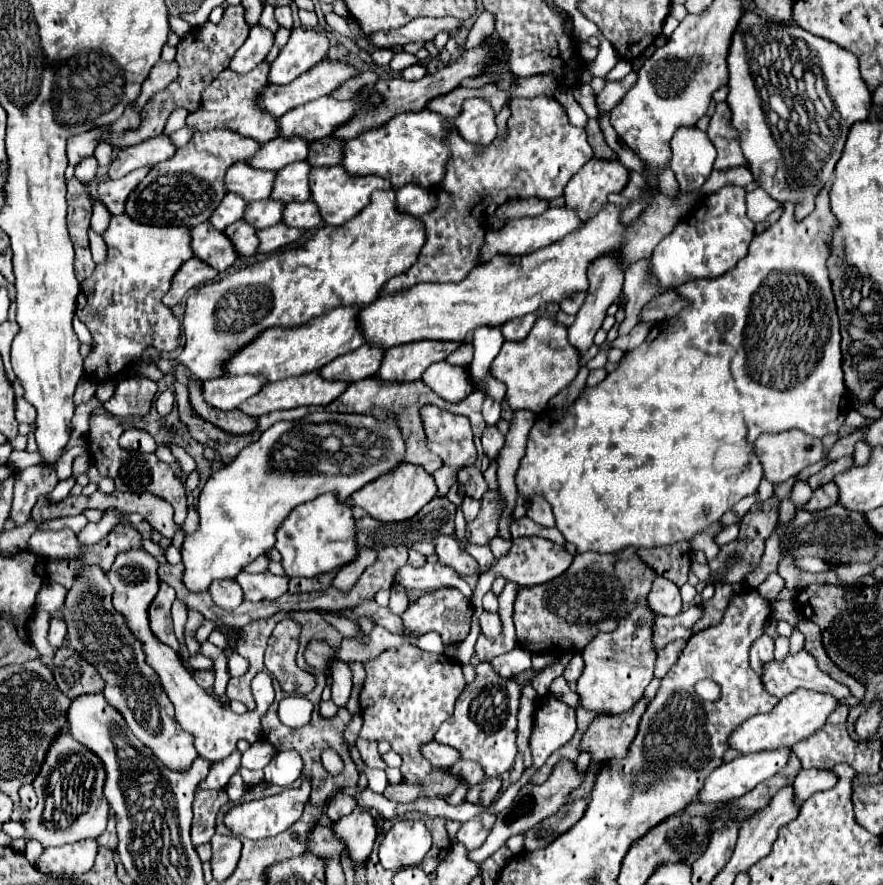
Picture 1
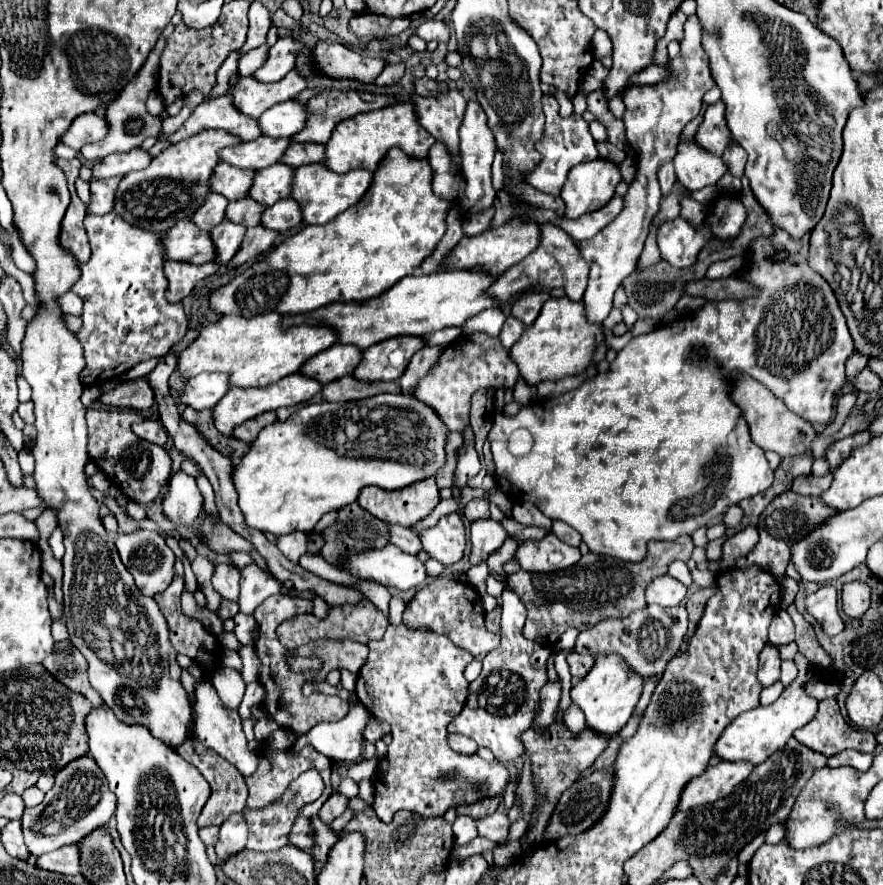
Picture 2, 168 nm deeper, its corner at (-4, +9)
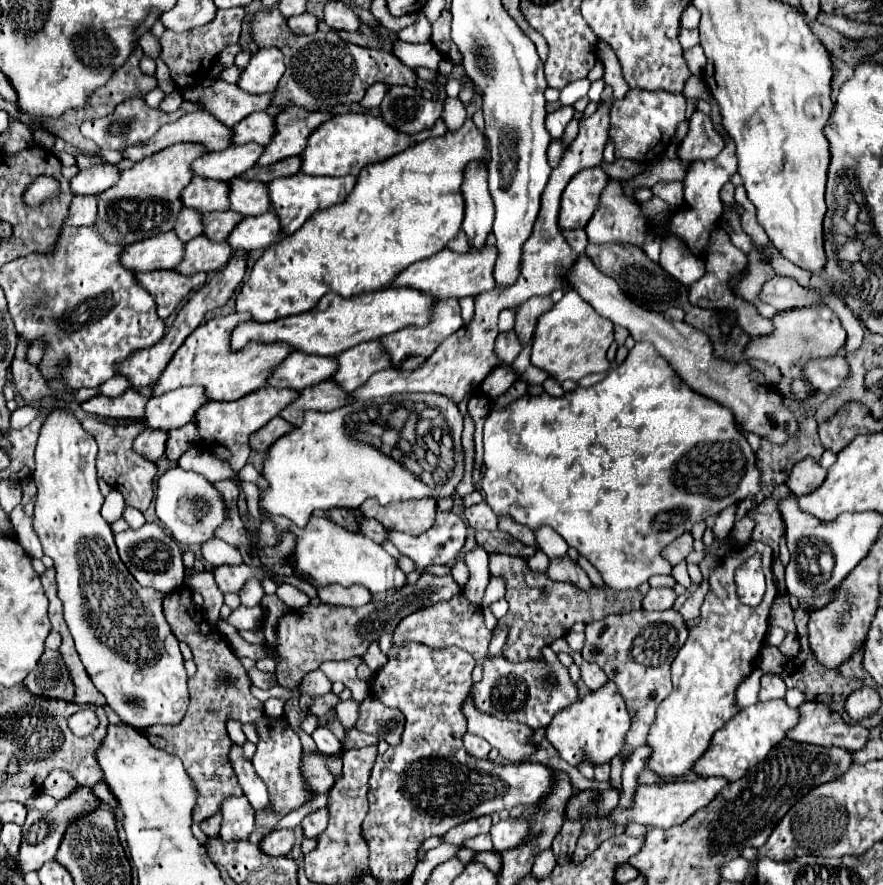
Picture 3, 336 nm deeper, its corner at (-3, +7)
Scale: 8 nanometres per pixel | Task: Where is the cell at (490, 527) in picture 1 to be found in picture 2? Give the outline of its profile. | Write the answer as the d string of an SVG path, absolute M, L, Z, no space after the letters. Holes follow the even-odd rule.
M481 519L471 523L471 565L479 563L481 559L487 559L491 553L495 553L503 539L507 537L503 525L495 519Z

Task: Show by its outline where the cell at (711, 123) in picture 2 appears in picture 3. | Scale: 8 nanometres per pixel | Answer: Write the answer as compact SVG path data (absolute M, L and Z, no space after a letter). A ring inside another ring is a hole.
M702 111L690 117L690 129L678 147L678 157L686 163L714 159L724 149L724 139L712 125L712 119Z

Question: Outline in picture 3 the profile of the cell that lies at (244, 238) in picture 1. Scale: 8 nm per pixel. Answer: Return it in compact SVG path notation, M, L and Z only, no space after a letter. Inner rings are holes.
M204 235L184 245L184 259L174 267L182 275L220 271L232 257L228 243L208 243Z

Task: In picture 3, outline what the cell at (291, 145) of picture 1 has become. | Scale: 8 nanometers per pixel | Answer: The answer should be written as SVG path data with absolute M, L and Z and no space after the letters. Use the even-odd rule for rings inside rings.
M246 143L240 147L228 147L224 151L206 153L192 163L192 173L204 179L230 181L256 165L264 147L258 143Z

